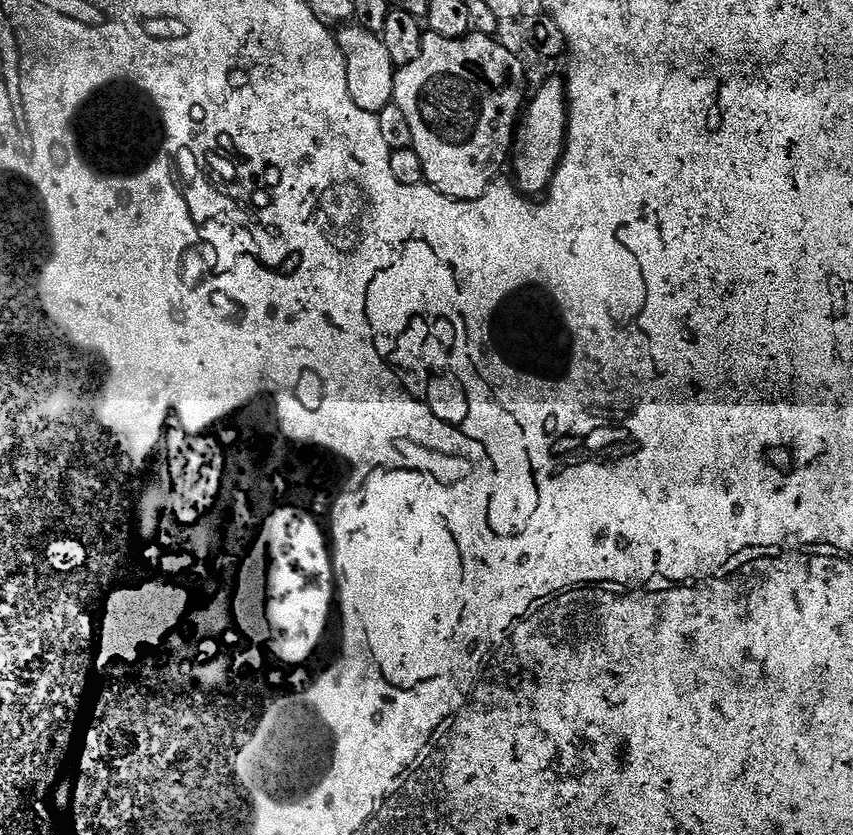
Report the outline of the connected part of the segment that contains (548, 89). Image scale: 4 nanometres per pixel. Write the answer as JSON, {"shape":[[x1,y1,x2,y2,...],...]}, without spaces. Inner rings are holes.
{"shape":[[563,79,548,80,536,92,536,97,527,101,519,121,516,134,512,142,510,153,510,168,516,171,514,183,523,195,529,198,539,197,547,193,548,185,552,182,552,175,558,170,560,160,564,156,564,144,568,140,568,94]]}

